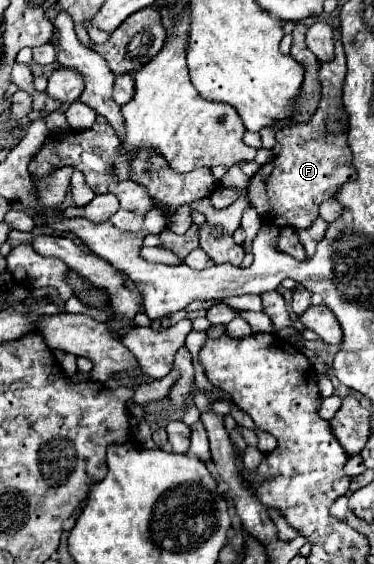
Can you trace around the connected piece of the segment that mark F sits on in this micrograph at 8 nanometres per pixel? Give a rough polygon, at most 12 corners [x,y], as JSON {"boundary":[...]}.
{"boundary":[[347,67],[319,69],[321,103],[281,129],[281,153],[249,183],[273,227],[309,229],[357,179],[343,109]]}

